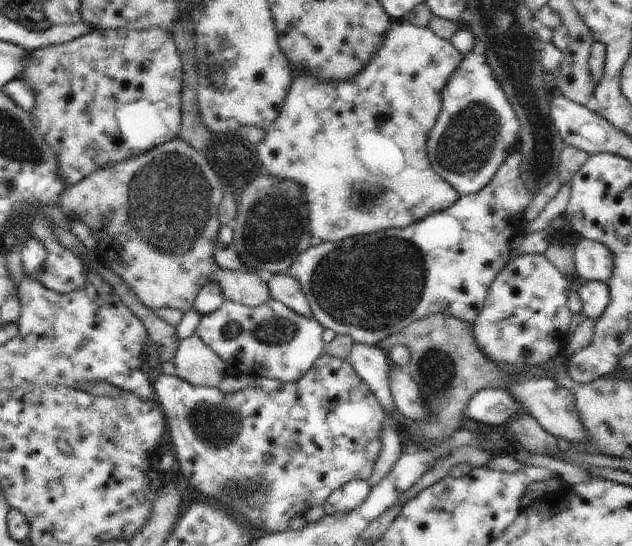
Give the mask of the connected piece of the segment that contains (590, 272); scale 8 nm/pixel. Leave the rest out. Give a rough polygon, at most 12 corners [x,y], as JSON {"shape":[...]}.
{"shape":[[585,238],[573,245],[575,277],[606,282],[614,256]]}

